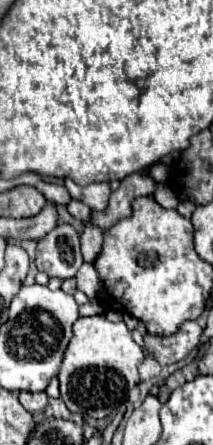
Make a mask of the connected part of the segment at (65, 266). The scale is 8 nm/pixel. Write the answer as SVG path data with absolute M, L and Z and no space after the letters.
M59 225L37 241L35 265L39 271L61 281L75 277L83 265L79 235L71 225Z

